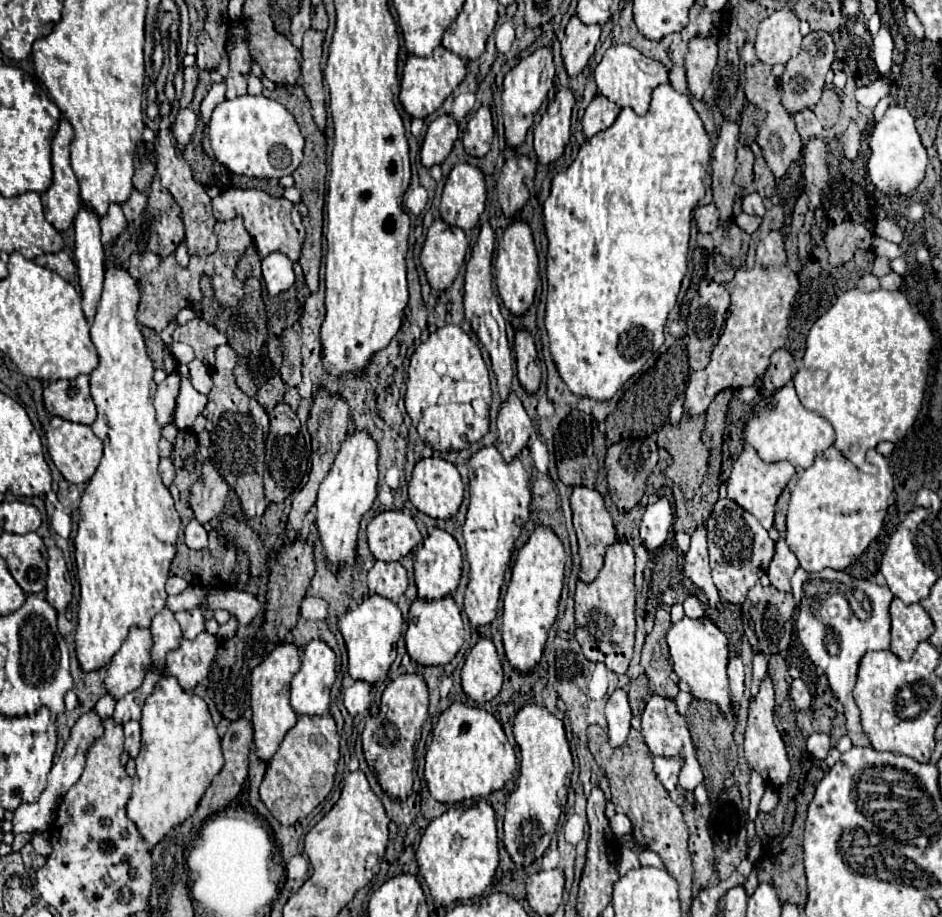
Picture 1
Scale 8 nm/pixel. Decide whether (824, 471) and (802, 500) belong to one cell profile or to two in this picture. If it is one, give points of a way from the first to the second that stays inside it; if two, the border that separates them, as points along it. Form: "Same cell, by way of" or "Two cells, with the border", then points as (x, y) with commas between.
Same cell, by way of (815, 485)

